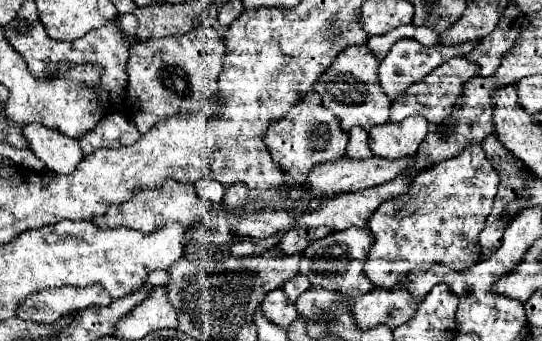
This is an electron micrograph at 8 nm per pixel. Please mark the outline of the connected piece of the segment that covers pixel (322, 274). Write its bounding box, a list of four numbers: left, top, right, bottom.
[300,227,374,295]

